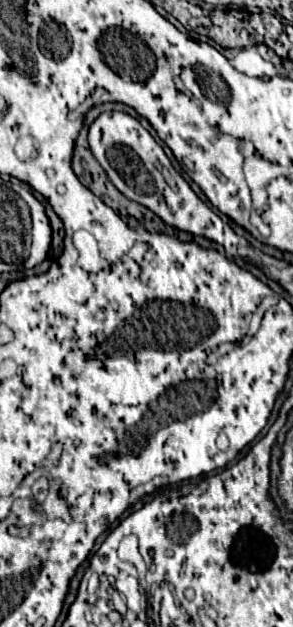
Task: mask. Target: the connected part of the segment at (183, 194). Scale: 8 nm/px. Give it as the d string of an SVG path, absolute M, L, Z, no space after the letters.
M101 113L93 125L89 127L88 143L95 155L95 159L101 163L101 167L105 169L105 173L109 175L111 183L131 201L151 209L155 215L159 215L167 225L187 231L191 235L201 235L209 241L215 241L219 245L223 245L225 249L229 249L229 257L239 255L239 245L251 249L249 243L245 243L243 239L239 239L239 235L233 233L233 229L229 229L227 223L223 223L219 219L217 213L213 213L211 209L195 193L187 183L177 183L179 191L175 193L163 179L161 175L161 167L169 165L171 161L167 159L165 151L159 149L161 145L151 137L151 133L131 115L127 113Z

